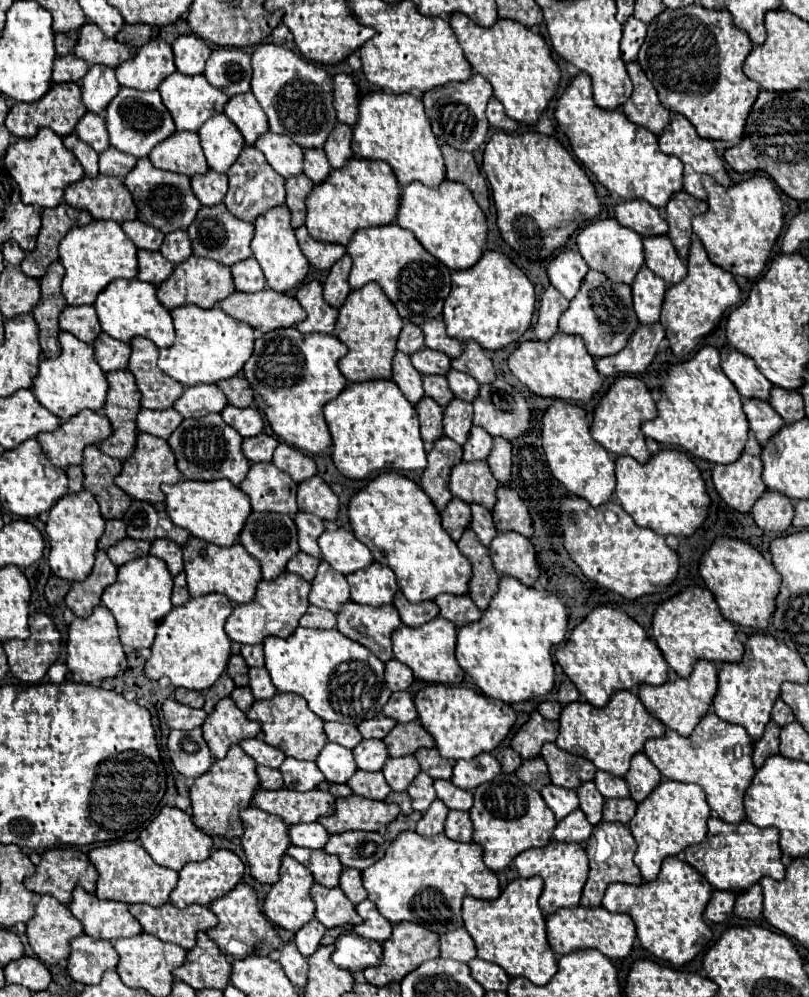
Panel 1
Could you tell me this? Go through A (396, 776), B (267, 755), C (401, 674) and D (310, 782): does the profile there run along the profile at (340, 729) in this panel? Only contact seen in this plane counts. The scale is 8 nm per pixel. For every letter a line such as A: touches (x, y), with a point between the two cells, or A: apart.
A: apart
B: apart
C: apart
D: apart

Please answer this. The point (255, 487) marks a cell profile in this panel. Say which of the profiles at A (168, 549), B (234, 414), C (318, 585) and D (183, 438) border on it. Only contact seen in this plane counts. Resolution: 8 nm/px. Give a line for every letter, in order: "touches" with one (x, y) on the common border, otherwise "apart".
A: apart
B: apart
C: apart
D: touches (246, 474)

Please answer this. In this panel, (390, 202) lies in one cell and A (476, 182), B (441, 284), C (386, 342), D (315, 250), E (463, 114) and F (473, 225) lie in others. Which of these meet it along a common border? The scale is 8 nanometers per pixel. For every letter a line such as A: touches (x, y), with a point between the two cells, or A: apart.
A: apart
B: touches (367, 228)
C: apart
D: touches (321, 240)
E: apart
F: touches (399, 204)

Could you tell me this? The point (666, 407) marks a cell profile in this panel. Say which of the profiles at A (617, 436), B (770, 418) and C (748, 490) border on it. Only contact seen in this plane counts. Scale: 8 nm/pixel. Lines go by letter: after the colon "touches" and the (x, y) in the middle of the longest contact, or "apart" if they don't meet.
A: touches (650, 420)
B: touches (746, 416)
C: touches (731, 462)

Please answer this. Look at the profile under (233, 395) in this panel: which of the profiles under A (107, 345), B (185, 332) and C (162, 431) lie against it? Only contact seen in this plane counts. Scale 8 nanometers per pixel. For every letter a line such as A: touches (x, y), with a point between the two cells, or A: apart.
A: apart
B: touches (228, 378)
C: apart

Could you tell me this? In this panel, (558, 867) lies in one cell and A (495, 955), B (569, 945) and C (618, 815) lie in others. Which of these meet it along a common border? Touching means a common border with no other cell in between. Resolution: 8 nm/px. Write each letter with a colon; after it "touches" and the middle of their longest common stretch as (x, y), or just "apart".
A: touches (540, 893)
B: touches (563, 908)
C: apart

